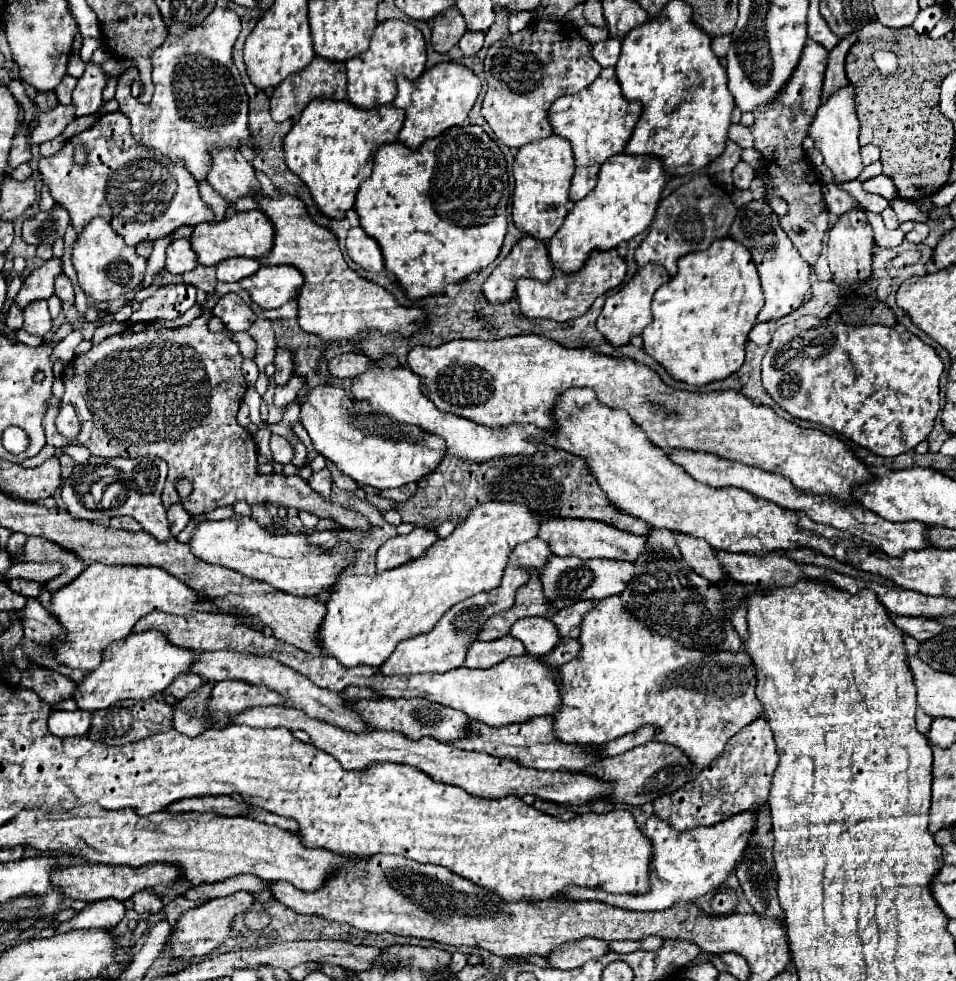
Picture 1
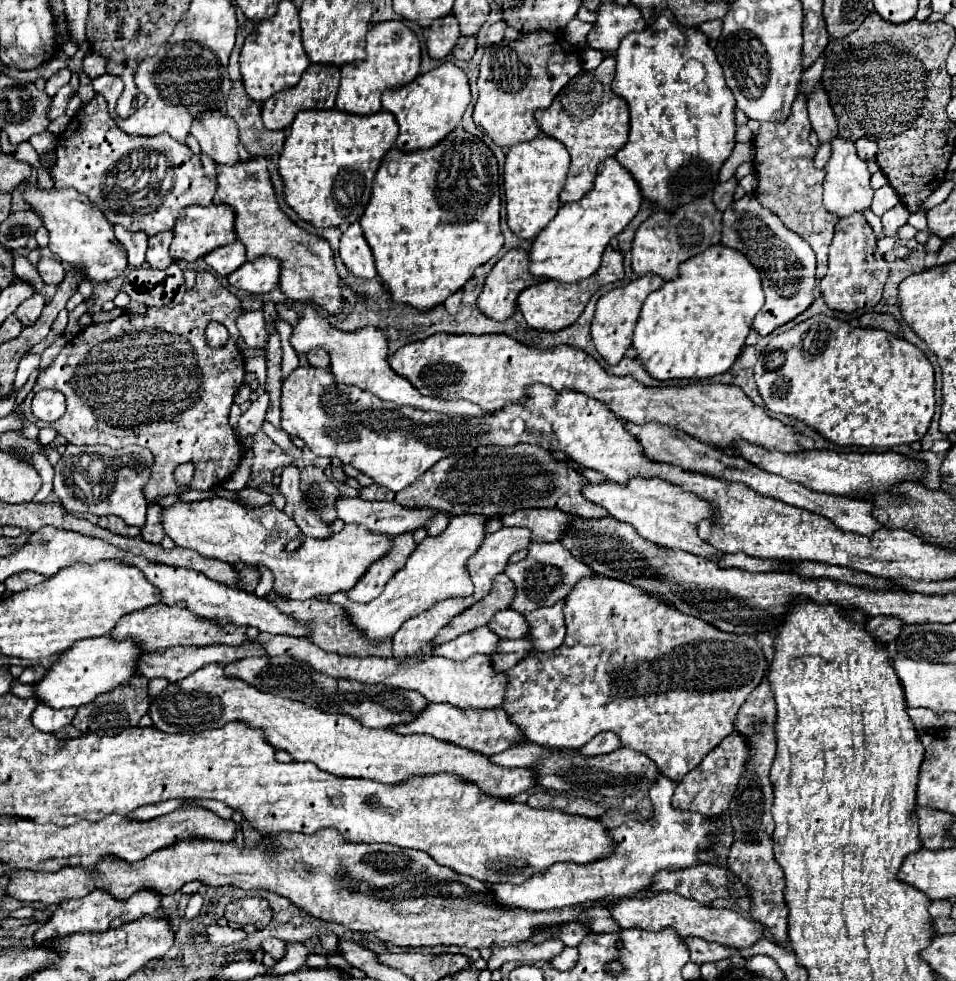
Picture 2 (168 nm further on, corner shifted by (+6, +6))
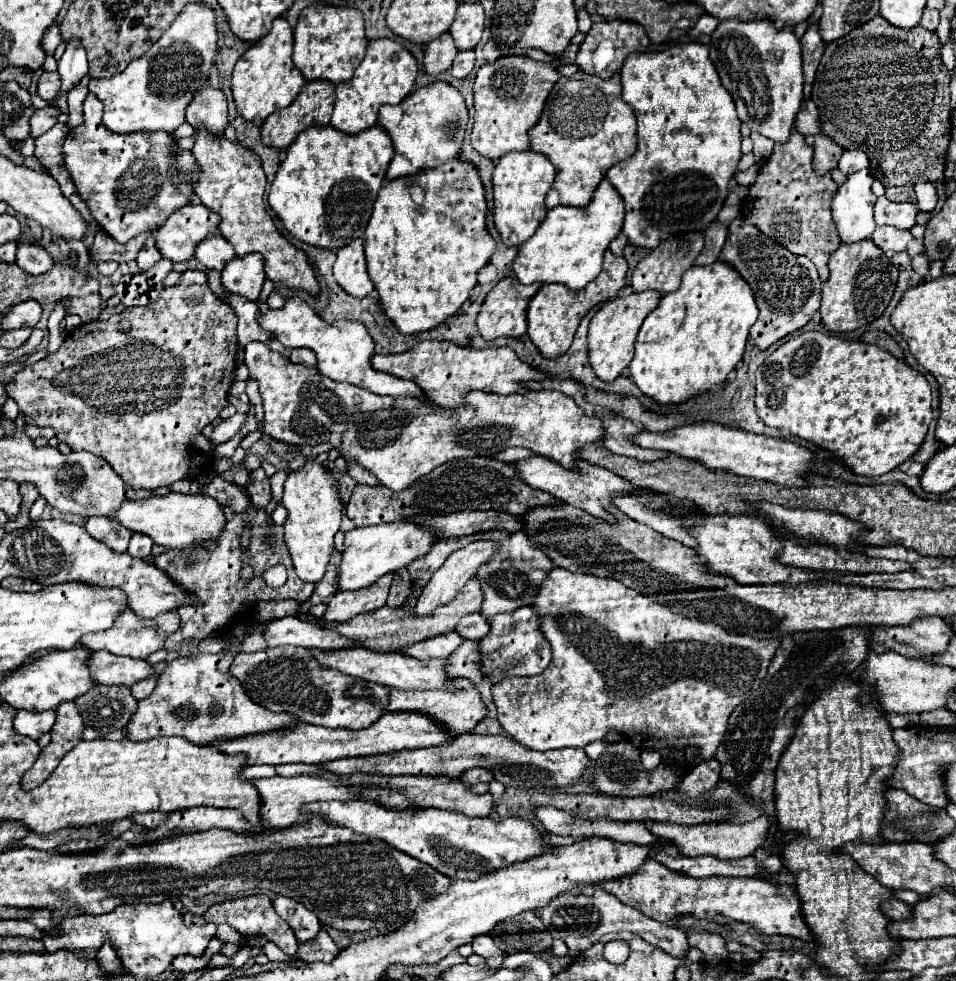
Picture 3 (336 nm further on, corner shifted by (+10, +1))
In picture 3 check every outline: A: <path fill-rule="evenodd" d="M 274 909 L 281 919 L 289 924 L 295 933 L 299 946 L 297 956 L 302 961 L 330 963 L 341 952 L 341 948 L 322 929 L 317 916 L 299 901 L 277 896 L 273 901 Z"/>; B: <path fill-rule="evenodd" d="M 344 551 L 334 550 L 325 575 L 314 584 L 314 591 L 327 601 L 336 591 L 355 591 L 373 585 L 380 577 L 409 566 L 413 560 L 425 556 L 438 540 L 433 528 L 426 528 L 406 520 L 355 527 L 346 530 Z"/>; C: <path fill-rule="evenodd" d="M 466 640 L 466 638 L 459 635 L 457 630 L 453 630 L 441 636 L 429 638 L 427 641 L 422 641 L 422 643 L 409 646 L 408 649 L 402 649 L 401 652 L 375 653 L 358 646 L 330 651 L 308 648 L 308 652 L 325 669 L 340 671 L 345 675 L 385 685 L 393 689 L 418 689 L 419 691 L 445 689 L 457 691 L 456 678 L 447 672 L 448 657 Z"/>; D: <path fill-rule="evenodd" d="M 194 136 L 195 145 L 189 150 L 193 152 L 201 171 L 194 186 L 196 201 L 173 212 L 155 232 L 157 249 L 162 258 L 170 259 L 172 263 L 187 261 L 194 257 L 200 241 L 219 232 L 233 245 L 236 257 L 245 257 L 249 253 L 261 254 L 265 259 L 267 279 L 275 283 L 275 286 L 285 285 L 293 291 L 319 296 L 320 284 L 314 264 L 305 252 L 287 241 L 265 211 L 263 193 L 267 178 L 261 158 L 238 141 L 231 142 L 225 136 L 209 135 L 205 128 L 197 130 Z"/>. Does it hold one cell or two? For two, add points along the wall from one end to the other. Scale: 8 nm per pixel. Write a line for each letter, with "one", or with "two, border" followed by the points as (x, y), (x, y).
A: two, border (321, 928), (311, 940), (306, 940), (299, 944)
B: two, border (341, 552), (335, 578), (336, 590)
C: two, border (400, 652), (421, 659), (442, 658), (447, 660)
D: two, border (196, 200), (219, 215), (218, 231)

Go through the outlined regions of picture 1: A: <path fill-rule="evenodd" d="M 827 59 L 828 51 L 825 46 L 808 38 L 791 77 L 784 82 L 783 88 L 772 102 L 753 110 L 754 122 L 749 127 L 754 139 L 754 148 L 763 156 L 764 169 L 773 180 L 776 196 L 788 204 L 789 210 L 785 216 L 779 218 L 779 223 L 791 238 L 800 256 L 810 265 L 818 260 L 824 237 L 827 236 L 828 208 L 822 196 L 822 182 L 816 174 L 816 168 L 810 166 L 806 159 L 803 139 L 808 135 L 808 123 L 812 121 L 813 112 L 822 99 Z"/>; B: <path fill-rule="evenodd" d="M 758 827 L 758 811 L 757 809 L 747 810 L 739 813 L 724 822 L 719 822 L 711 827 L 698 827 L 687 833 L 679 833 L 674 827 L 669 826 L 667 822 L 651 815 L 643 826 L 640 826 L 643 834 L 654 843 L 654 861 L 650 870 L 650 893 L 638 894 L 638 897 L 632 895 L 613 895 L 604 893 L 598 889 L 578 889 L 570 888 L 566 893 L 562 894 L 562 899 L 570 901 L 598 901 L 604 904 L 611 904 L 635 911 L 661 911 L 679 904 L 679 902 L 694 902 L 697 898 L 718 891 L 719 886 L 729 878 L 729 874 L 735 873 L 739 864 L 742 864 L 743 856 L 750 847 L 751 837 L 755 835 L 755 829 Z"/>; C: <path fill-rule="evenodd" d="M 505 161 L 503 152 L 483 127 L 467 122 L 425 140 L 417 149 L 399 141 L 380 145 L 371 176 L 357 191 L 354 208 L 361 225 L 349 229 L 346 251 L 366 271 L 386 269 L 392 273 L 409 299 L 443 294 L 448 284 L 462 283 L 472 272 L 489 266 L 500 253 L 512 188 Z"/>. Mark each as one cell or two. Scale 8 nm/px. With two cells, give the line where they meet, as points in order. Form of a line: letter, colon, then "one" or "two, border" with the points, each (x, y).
A: one
B: one
C: two, border (359, 225), (376, 240), (381, 250), (385, 268)

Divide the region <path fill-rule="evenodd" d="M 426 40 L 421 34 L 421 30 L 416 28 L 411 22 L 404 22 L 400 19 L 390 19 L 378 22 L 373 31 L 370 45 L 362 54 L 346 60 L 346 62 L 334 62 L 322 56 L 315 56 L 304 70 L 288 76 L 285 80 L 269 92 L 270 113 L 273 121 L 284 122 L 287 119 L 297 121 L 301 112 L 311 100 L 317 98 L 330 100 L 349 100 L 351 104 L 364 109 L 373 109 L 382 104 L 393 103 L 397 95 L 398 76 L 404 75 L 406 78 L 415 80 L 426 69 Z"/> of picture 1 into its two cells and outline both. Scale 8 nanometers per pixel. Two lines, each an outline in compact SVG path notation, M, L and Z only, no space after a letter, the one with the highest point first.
M400 19L378 22L368 49L346 60L346 100L364 109L393 103L398 91L398 76L415 80L426 69L425 41L421 30L411 22Z
M315 56L304 70L288 76L285 80L269 92L270 113L273 121L284 122L287 119L297 121L301 112L311 100L317 98L330 100L345 100L346 87L346 62L334 62L322 56Z

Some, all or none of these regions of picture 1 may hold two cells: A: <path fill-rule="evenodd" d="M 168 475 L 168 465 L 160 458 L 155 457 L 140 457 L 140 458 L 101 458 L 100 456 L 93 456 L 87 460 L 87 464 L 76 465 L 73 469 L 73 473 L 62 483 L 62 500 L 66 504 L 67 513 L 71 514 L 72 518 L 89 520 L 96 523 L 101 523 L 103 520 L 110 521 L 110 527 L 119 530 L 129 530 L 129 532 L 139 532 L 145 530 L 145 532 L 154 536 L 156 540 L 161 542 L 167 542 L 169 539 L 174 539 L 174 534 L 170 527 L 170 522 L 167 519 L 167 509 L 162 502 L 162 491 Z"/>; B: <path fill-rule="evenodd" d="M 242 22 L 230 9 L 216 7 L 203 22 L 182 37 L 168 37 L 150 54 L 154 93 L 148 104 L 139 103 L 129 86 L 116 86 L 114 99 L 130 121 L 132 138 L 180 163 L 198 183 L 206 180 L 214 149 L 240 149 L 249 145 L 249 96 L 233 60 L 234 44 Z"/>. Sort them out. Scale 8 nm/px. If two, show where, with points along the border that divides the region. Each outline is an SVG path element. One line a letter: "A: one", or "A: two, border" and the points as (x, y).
A: two, border (109, 520), (114, 516), (126, 515), (133, 517), (142, 528)
B: one

